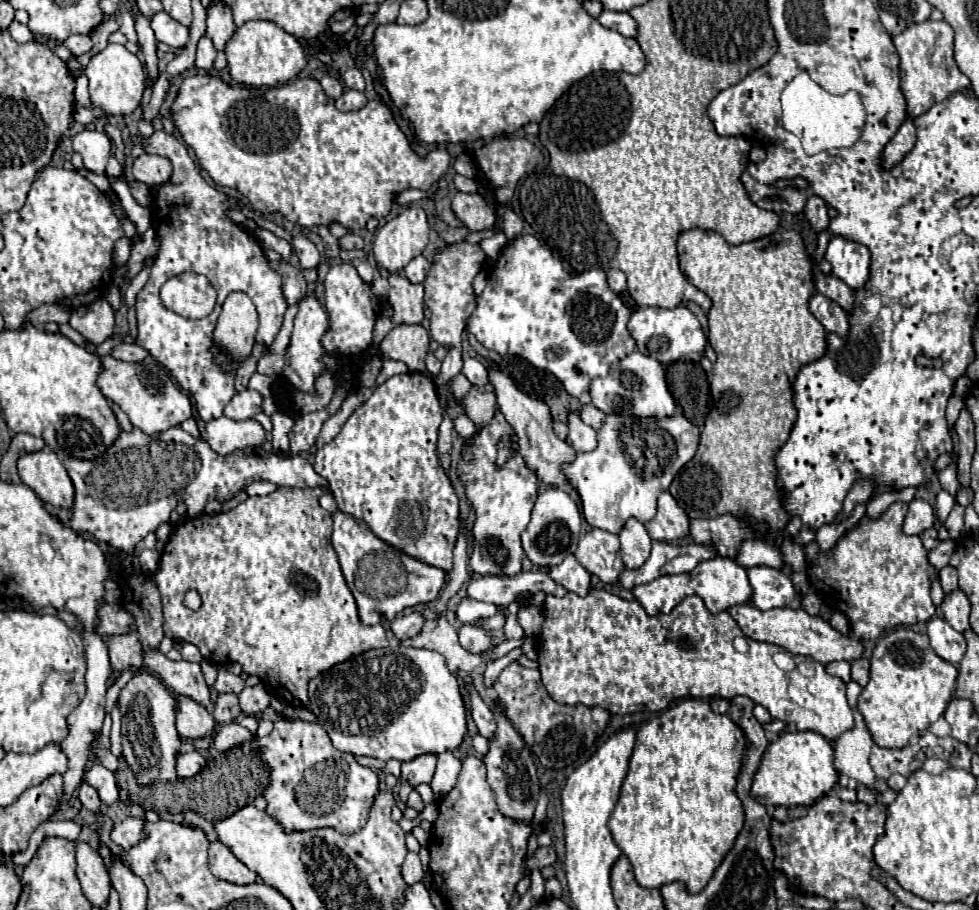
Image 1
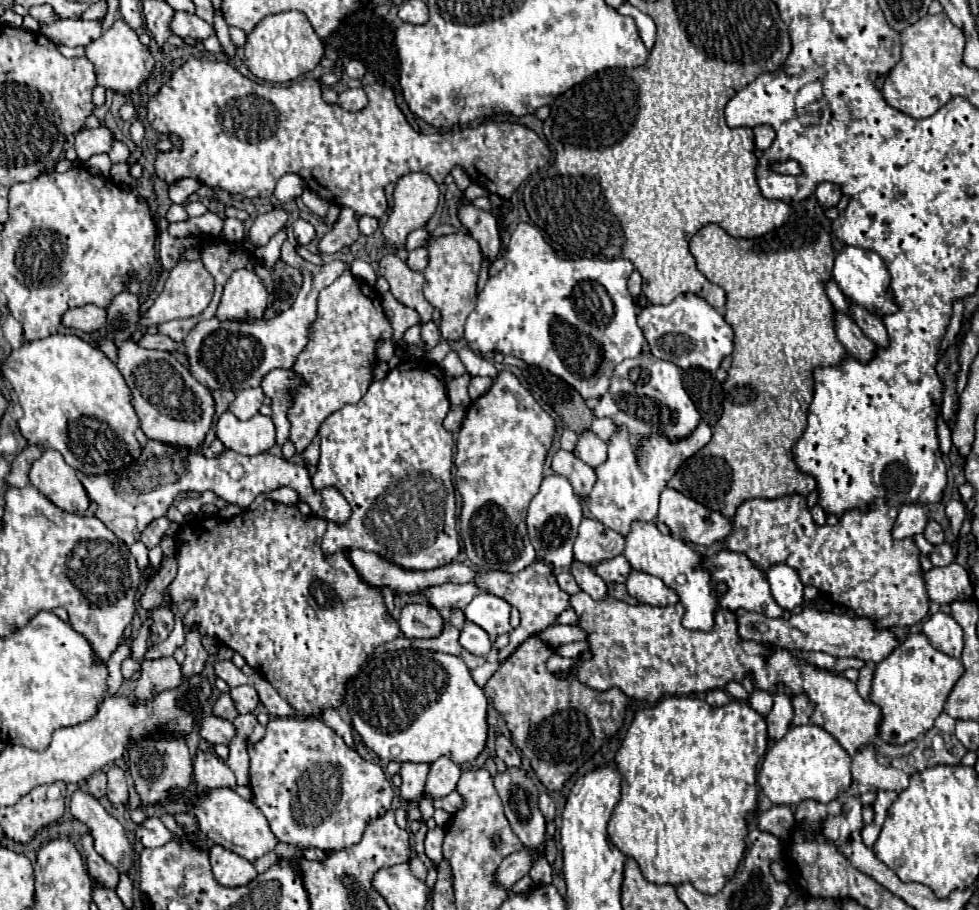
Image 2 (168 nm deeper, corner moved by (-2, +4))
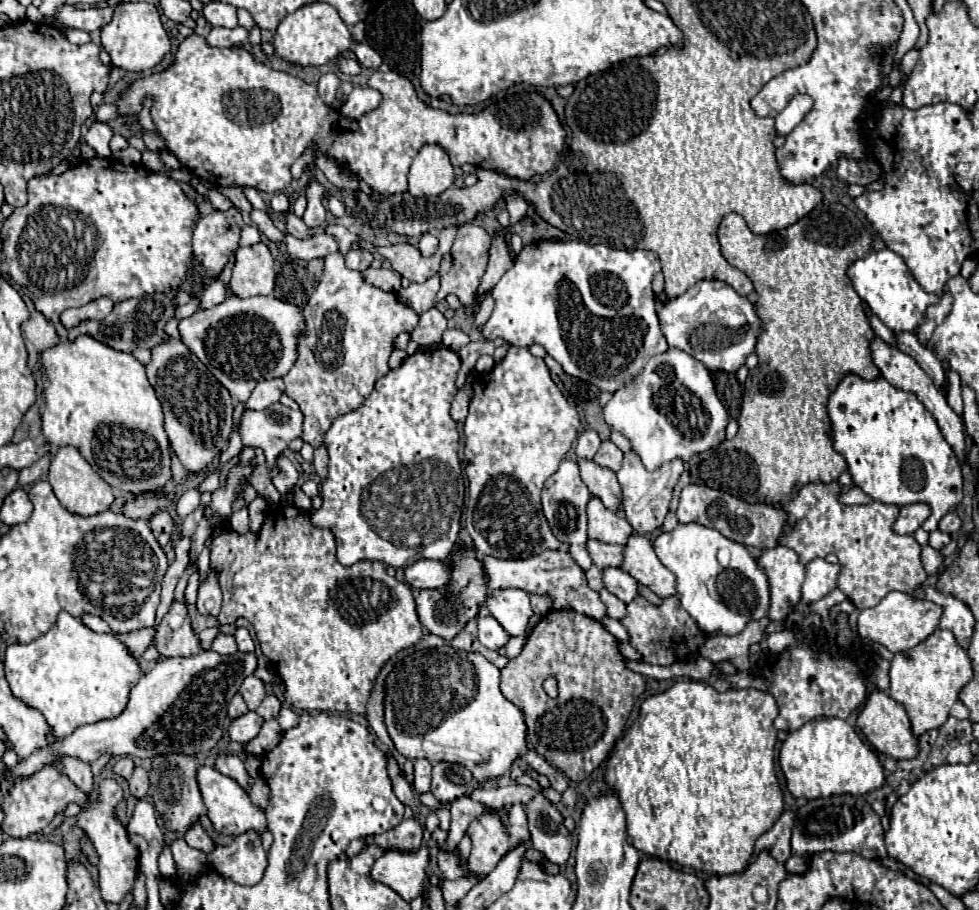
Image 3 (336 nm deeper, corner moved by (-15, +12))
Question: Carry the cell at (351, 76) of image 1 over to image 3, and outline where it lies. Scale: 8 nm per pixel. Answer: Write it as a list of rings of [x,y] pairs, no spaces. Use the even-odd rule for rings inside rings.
[[[357,44],[355,54],[357,54],[359,64],[365,66],[365,68],[375,68],[377,70],[381,66],[381,56],[367,44]]]

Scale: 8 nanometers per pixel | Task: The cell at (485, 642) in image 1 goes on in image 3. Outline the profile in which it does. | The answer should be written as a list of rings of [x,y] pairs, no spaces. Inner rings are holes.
[[[485,616],[479,618],[479,642],[491,650],[499,650],[507,644],[507,640],[511,638],[503,626],[493,618],[493,616]]]

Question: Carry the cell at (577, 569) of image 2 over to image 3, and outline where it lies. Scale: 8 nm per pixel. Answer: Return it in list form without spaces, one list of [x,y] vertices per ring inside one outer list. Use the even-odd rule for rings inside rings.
[[[619,568],[603,570],[603,582],[605,582],[605,588],[625,604],[629,604],[633,598],[639,596],[637,580],[631,578],[629,574],[623,574]]]

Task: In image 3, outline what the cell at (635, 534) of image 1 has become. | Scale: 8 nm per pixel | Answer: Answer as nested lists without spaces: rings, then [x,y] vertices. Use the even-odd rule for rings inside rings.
[[[693,522],[679,524],[675,530],[663,532],[655,540],[655,552],[661,564],[675,576],[675,596],[679,598],[681,608],[689,612],[703,632],[735,636],[741,634],[751,620],[759,622],[767,616],[771,600],[769,580],[755,556],[749,554],[747,546],[725,538],[715,528],[705,528]],[[719,574],[721,596],[717,590]]]

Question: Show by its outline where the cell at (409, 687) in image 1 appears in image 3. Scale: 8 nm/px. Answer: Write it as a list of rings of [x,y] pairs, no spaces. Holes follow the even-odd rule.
[[[451,646],[415,650],[397,662],[385,682],[385,724],[395,748],[409,760],[427,758],[431,764],[443,760],[471,770],[479,784],[499,780],[511,764],[527,752],[527,726],[523,710],[509,702],[499,690],[499,668],[477,652],[451,650]]]

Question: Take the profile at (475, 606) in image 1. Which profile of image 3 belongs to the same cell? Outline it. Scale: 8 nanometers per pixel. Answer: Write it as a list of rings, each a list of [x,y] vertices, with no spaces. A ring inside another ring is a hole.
[[[493,590],[489,592],[485,606],[511,636],[525,636],[529,618],[533,616],[525,590]]]

